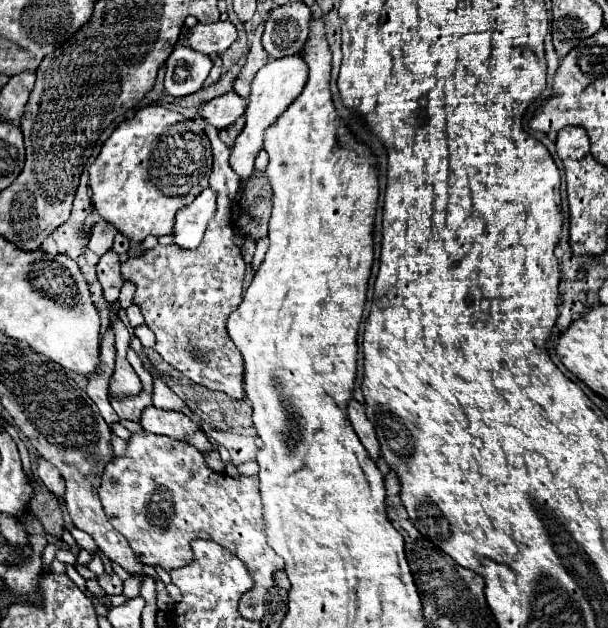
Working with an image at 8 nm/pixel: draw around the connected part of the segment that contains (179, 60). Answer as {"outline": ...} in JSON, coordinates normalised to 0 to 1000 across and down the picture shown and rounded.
{"outline":[[[291,72],[271,100],[271,145],[285,154],[304,154],[334,139],[347,113],[347,91]]]}

